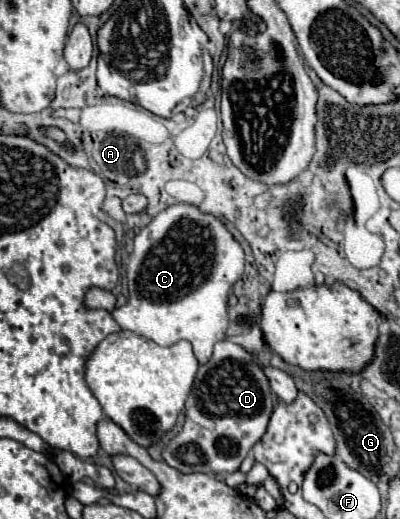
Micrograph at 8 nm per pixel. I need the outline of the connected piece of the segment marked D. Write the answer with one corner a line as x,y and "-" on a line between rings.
221,340
215,344
209,362
197,370
185,404
185,426
163,450
163,460
185,474
231,474
239,470
239,464
251,452
253,444
265,434
273,408
275,398
263,364
243,346

